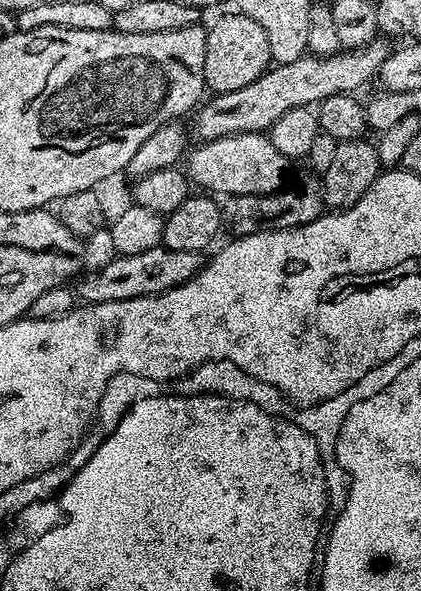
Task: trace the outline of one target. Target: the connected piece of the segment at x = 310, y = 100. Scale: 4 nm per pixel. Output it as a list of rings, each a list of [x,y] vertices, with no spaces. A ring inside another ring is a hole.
[[[375,37],[368,45],[343,49],[335,55],[319,57],[307,53],[291,63],[271,66],[259,79],[252,81],[252,85],[244,85],[244,89],[210,97],[214,99],[207,98],[193,116],[193,138],[195,135],[198,141],[208,144],[216,139],[228,139],[231,135],[253,131],[266,133],[272,124],[284,117],[284,113],[288,113],[288,109],[313,108],[333,95],[358,93],[369,79],[373,80],[377,76],[380,65],[384,65],[389,57],[392,47],[385,42],[389,43],[385,38]]]

